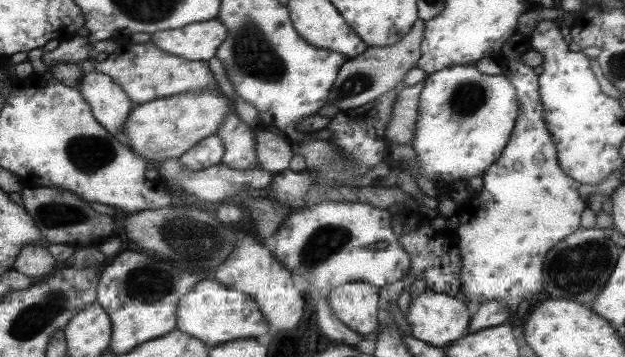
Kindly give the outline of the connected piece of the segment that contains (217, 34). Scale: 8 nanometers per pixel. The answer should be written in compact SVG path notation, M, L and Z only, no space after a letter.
M211 19L199 24L189 24L189 28L160 30L153 34L153 44L173 56L185 56L186 60L209 61L228 36L228 28L219 19Z

